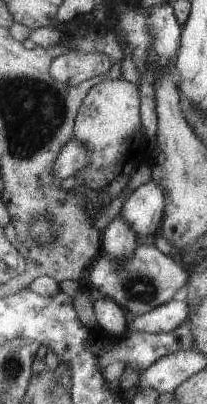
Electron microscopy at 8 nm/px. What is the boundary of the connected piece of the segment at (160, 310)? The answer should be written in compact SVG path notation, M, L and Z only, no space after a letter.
M171 299L149 312L137 314L127 326L131 331L147 331L150 334L173 332L186 321L188 307L183 301Z

